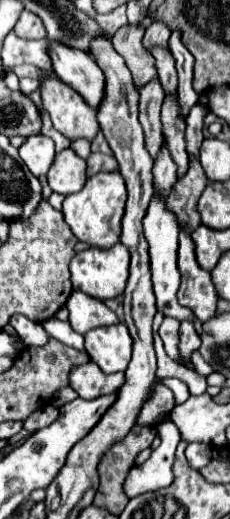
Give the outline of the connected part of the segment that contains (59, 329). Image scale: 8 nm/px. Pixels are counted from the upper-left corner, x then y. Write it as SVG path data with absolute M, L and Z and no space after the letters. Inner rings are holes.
M50 317L48 321L42 323L42 327L52 337L56 337L58 341L62 341L64 345L70 345L70 347L76 347L76 349L84 349L84 335L82 333L76 333L70 327L70 323L64 323L64 321L58 321L56 317Z

